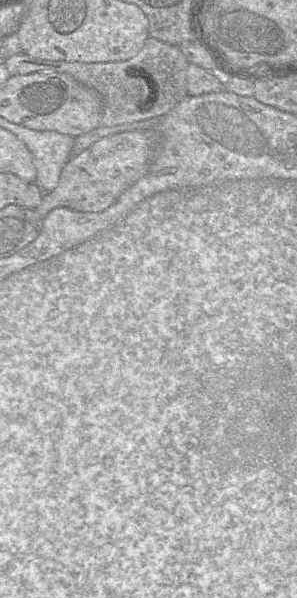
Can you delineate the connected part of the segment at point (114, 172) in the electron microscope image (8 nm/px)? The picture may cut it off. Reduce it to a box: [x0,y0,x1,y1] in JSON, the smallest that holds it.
[35,130,155,217]

